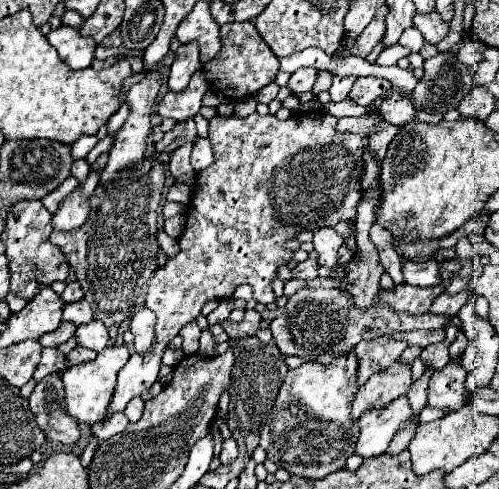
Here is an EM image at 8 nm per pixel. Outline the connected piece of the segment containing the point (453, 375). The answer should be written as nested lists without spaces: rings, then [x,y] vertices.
[[[459,360],[449,362],[445,368],[435,370],[429,380],[429,398],[427,406],[439,410],[459,410],[469,394],[465,384],[465,370],[457,366]]]

